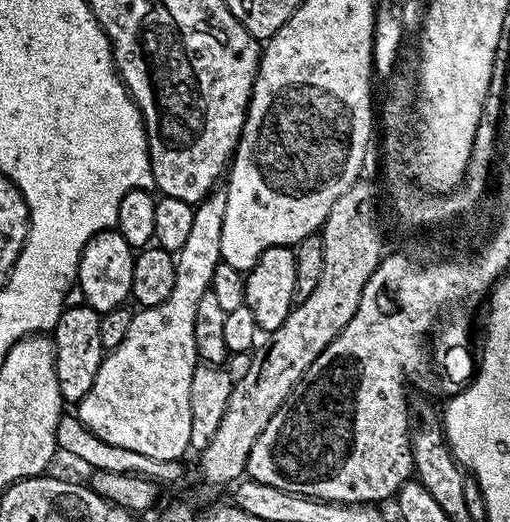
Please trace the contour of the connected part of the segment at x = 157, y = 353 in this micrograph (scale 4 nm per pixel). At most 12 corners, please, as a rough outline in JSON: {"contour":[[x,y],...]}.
{"contour":[[226,193],[195,206],[172,297],[134,311],[78,419],[100,441],[191,450],[196,305]]}

